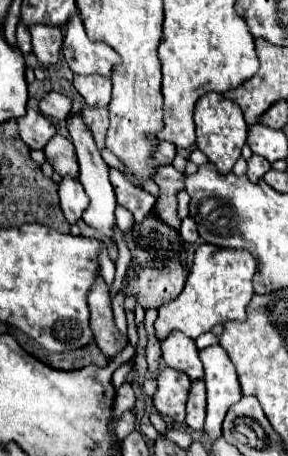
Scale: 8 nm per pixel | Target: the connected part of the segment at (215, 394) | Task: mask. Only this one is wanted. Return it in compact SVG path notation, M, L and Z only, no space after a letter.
M219 344L201 350L199 356L205 368L205 384L207 384L207 418L203 432L211 440L217 440L221 438L221 424L229 406L235 404L243 394L235 366Z

